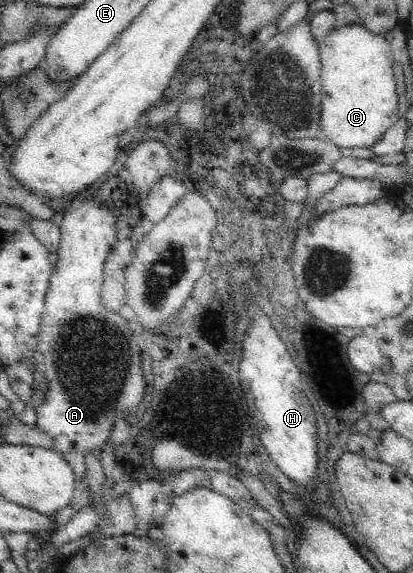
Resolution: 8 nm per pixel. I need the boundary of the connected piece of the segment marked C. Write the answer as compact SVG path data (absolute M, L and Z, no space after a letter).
M360 22L339 26L318 44L321 62L320 128L324 138L339 147L371 147L397 121L397 92L393 74L394 58L383 35L369 31Z

